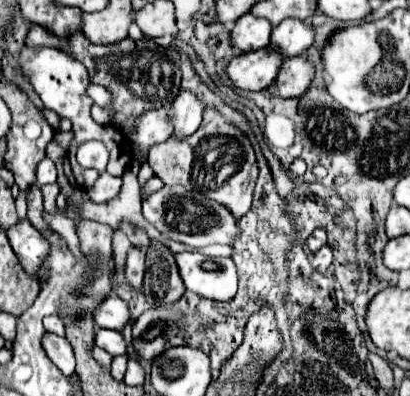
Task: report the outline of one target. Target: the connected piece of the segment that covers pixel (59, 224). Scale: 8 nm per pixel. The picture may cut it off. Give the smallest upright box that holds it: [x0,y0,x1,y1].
[43,212,81,256]

